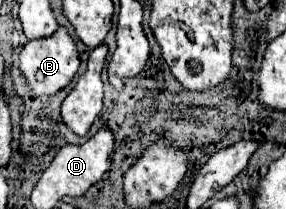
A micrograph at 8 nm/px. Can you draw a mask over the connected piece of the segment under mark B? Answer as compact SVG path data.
M61 26L53 36L47 36L45 40L29 40L19 56L19 68L27 76L27 82L37 96L57 94L59 90L69 86L79 66L81 66L81 60L79 60L77 44L69 36L65 26Z

